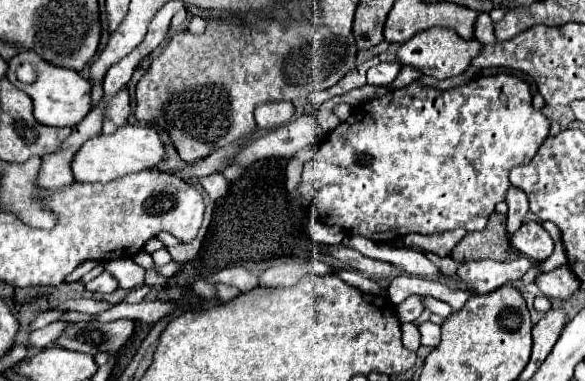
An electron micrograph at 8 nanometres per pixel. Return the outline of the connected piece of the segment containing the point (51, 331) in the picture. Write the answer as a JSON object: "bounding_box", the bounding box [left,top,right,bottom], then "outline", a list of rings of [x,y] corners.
{"bounding_box":[25,322,67,350],"outline":[[[53,322],[53,324],[49,324],[49,326],[41,328],[41,330],[35,330],[35,332],[29,334],[25,346],[43,350],[43,348],[47,348],[49,344],[53,344],[53,340],[55,340],[57,336],[61,336],[65,328],[67,328],[67,322]]]}

